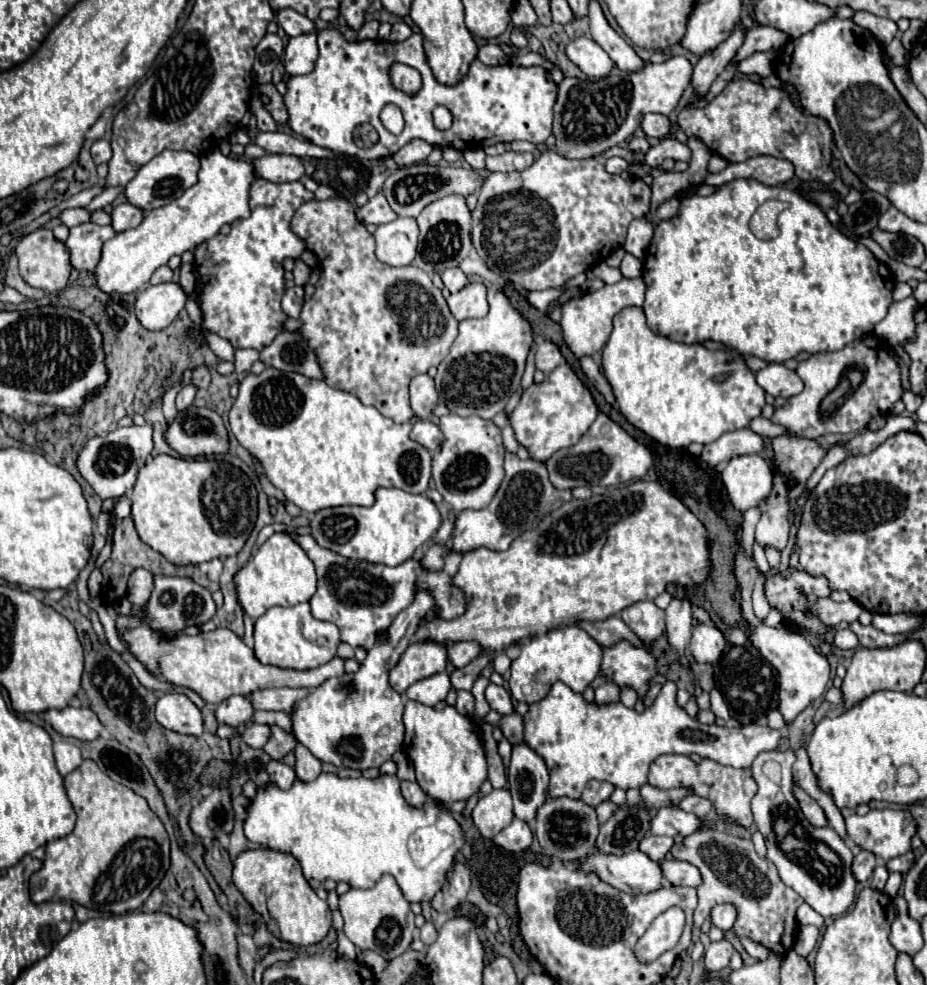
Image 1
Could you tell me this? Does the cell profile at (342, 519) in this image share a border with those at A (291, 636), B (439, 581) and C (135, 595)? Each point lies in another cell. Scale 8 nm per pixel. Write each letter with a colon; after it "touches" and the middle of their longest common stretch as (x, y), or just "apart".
A: apart
B: touches (356, 559)
C: apart

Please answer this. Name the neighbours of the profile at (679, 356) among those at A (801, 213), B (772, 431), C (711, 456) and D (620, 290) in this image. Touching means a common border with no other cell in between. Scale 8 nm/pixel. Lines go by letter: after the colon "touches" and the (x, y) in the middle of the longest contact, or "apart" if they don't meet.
A: touches (665, 335)
B: touches (753, 419)
C: touches (725, 433)
D: touches (612, 323)

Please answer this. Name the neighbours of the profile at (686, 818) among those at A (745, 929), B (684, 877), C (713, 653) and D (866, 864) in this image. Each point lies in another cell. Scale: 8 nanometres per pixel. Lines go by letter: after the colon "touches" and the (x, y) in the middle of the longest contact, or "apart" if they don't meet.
A: touches (694, 832)
B: apart
C: apart
D: apart

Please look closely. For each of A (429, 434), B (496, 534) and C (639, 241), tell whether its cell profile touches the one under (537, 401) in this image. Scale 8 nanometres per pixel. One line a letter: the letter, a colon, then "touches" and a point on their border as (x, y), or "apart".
A: apart
B: touches (536, 459)
C: apart

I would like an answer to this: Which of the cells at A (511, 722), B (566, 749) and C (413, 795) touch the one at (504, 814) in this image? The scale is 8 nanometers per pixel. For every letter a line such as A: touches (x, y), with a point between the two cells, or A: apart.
A: apart
B: apart
C: apart

